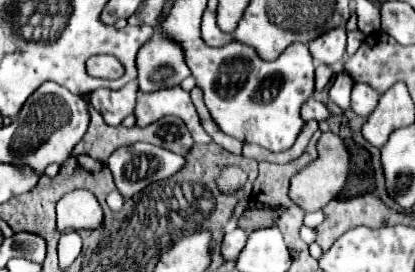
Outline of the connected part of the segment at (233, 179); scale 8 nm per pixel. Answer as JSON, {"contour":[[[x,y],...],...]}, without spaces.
{"contour":[[[227,166],[227,168],[221,170],[221,176],[217,178],[217,184],[219,184],[219,188],[221,188],[223,192],[233,192],[233,190],[237,190],[239,186],[243,186],[245,180],[247,180],[247,174],[245,174],[241,168],[237,168],[237,166]]]}

